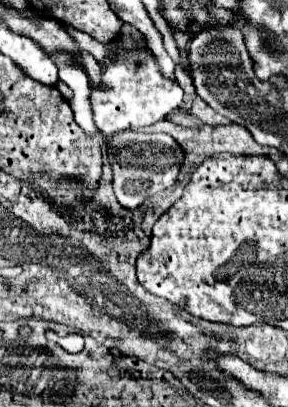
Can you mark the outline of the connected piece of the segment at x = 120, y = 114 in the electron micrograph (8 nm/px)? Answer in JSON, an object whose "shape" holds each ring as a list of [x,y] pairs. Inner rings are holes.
{"shape":[[[118,38],[110,42],[108,48],[116,50],[116,60],[102,62],[106,84],[100,88],[92,88],[90,92],[94,122],[100,132],[108,136],[130,128],[136,130],[140,126],[148,126],[166,118],[166,114],[182,106],[184,90],[174,78],[164,78],[164,74],[160,74],[156,56],[146,46],[128,50],[124,48],[124,38]],[[122,62],[128,62],[128,64],[122,64]]]}

